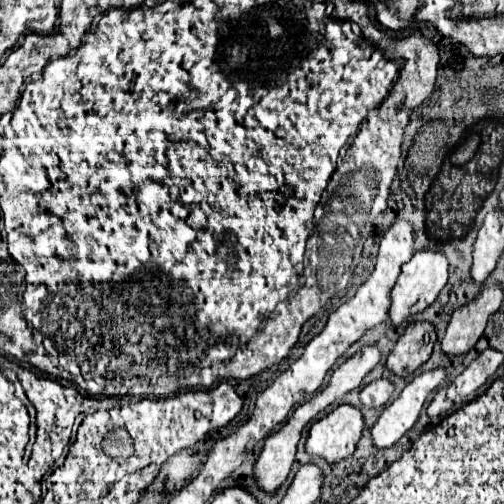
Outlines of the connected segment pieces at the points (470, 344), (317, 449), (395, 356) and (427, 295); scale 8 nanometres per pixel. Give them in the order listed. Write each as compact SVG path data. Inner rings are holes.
M485 287L477 299L455 309L447 325L447 333L441 341L445 355L465 355L475 347L485 331L489 315L497 313L503 303L503 287Z
M339 405L329 415L313 423L307 439L307 453L323 457L327 463L337 463L353 455L357 441L361 439L365 421L357 407Z
M427 321L409 323L405 333L399 337L395 349L387 357L387 367L395 375L411 375L415 373L433 353L433 345L437 341L435 327ZM427 335L427 343L425 343Z
M435 249L415 251L415 255L401 267L397 285L391 291L391 301L393 301L389 309L391 323L399 325L401 321L409 319L413 313L429 307L437 299L439 291L447 285L447 277L449 277L449 261L441 251L435 251Z

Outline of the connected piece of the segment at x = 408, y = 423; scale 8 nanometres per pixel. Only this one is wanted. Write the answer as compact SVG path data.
M439 367L435 371L425 371L413 377L401 395L383 409L381 417L371 429L373 443L377 447L391 447L399 441L417 421L421 407L431 391L435 391L447 379L447 369Z

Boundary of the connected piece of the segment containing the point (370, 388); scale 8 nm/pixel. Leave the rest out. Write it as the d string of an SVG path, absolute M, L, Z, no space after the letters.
M377 379L377 381L371 381L367 387L363 387L359 397L365 407L383 407L389 401L393 389L395 385L389 379Z

